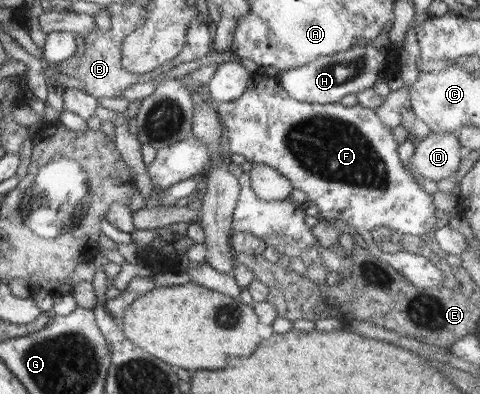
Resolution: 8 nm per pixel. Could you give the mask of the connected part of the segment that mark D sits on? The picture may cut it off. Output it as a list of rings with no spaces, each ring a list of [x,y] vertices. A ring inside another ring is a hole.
[[[431,132],[427,137],[416,142],[415,151],[408,161],[408,170],[417,179],[441,181],[451,179],[459,171],[464,149],[458,140],[457,133]]]

